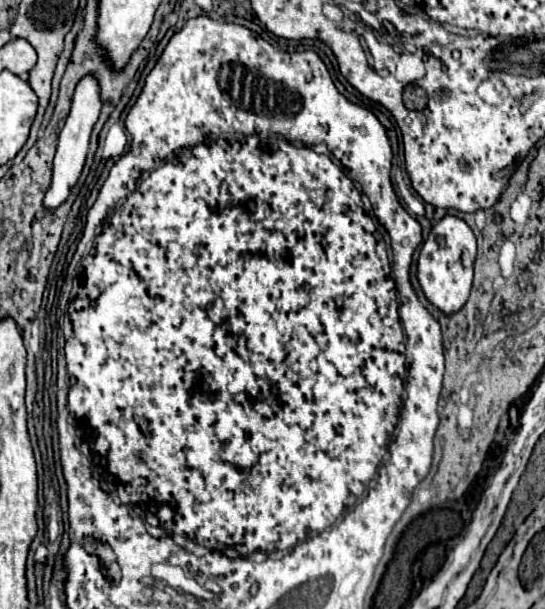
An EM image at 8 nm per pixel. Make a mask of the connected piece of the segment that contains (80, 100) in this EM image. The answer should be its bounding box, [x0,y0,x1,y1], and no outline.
[44,77,102,213]

